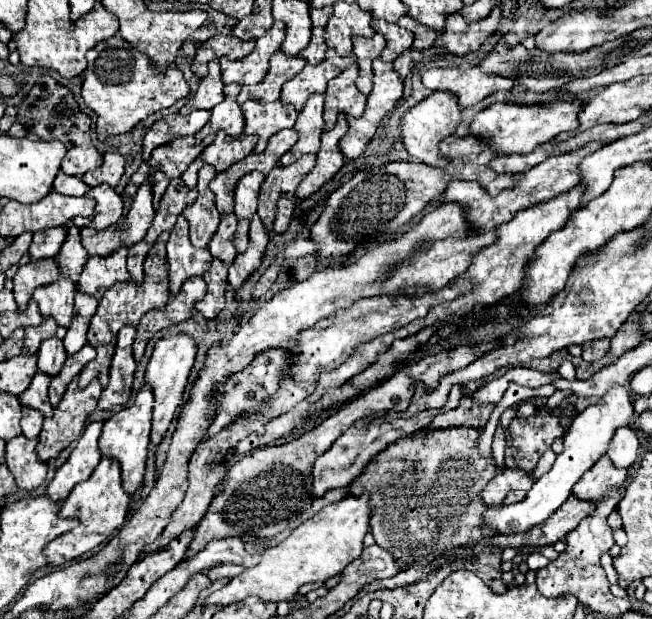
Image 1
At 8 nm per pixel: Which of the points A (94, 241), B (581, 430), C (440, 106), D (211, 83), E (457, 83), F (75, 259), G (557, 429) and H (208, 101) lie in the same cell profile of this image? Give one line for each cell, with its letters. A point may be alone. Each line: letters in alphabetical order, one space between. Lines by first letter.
A
B
C
D H
E
F
G

